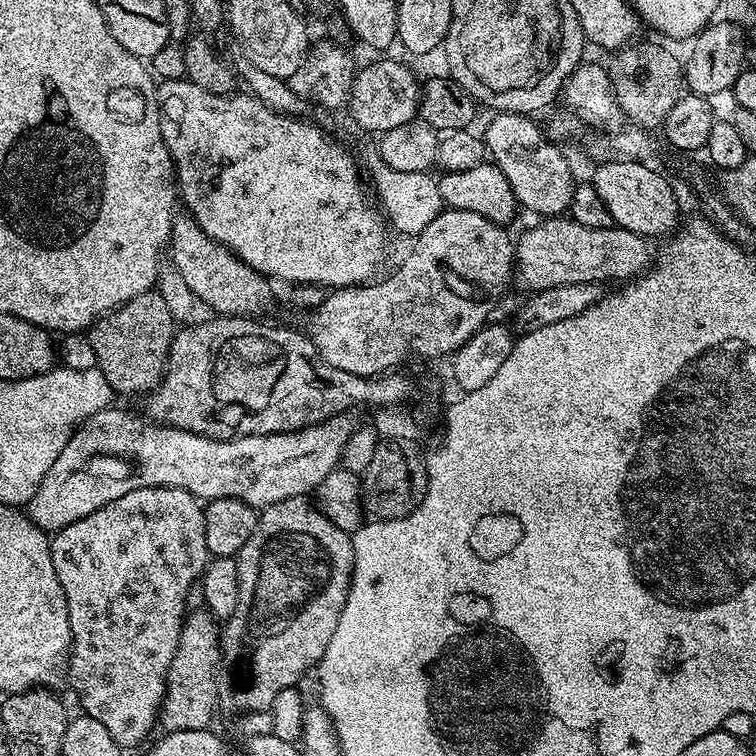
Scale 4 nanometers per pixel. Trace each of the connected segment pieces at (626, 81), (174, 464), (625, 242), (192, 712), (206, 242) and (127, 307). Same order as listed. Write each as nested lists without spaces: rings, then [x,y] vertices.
[[[633,42],[617,51],[612,64],[607,65],[612,83],[611,95],[615,104],[624,111],[632,123],[645,130],[659,129],[666,122],[674,102],[678,102],[685,91],[684,65],[681,57],[675,56],[660,44]]]
[[[109,406],[94,414],[66,442],[62,454],[58,454],[54,466],[42,480],[42,486],[27,504],[29,519],[42,531],[55,534],[61,532],[70,522],[94,514],[102,506],[130,494],[130,490],[143,488],[181,488],[201,502],[218,498],[234,498],[250,505],[251,508],[263,510],[271,504],[282,502],[295,496],[307,497],[315,493],[316,487],[340,463],[340,455],[346,446],[346,438],[354,434],[358,427],[355,415],[335,416],[321,424],[311,424],[309,428],[300,428],[297,432],[279,432],[269,436],[239,436],[233,440],[215,440],[202,434],[171,428],[165,424],[135,416],[124,408]]]
[[[544,218],[529,232],[518,236],[514,261],[515,287],[535,294],[554,286],[571,284],[599,284],[604,280],[631,282],[649,271],[654,252],[648,249],[649,241],[625,228],[591,228],[571,218]]]
[[[207,610],[193,612],[185,619],[178,634],[174,658],[170,658],[170,670],[166,674],[164,687],[164,704],[160,707],[158,724],[165,733],[202,730],[213,723],[212,715],[218,712],[218,701],[212,697],[212,683],[218,679],[222,668],[221,635],[221,625]]]
[[[187,214],[177,215],[172,222],[172,237],[169,240],[171,267],[182,274],[183,281],[190,286],[213,313],[221,316],[263,317],[263,312],[272,308],[272,288],[269,277],[255,272],[246,262],[242,262],[226,246],[222,246],[198,222]]]
[[[156,290],[143,292],[107,316],[101,316],[87,333],[94,346],[97,368],[115,393],[147,394],[160,384],[167,368],[168,351],[178,324],[172,319],[162,294]]]

